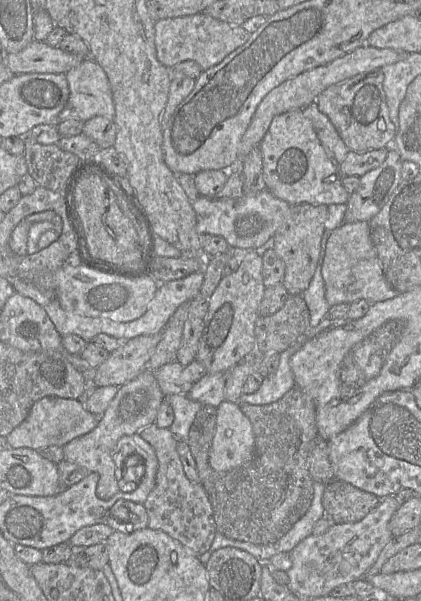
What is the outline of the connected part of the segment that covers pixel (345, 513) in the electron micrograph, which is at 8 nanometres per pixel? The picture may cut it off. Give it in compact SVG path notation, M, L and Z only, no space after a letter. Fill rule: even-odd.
M333 479L325 485L322 505L332 523L355 523L375 510L380 500L376 495L347 482Z

